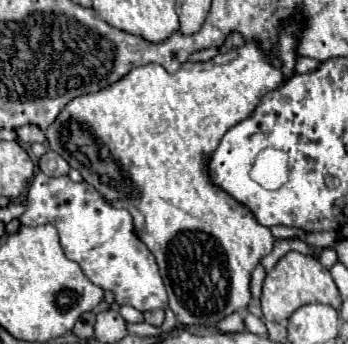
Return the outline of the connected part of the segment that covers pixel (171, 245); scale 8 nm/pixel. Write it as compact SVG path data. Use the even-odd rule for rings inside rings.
M292 16L288 26L280 28L278 40L270 52L264 52L264 48L254 42L246 42L208 62L184 62L176 74L166 72L160 64L132 68L122 80L70 100L54 124L46 128L50 150L58 152L70 168L76 168L112 206L130 210L138 238L144 240L148 250L156 256L168 290L170 308L178 322L186 326L204 326L206 322L206 326L214 328L228 314L246 308L252 300L250 276L260 260L272 252L276 242L270 228L258 224L244 204L210 182L206 160L228 128L250 118L266 92L280 88L294 76L298 30L300 24L296 16ZM274 56L278 56L282 66L270 64Z

